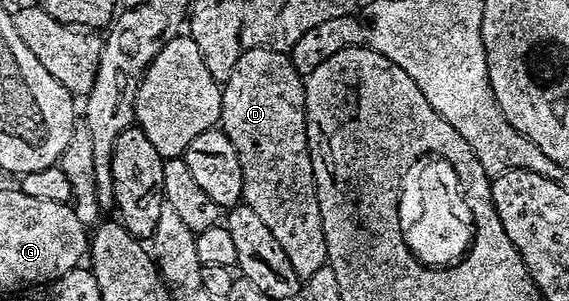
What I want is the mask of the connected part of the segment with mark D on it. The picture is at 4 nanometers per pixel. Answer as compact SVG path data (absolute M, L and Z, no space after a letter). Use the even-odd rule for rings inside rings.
M266 48L241 51L232 75L222 86L220 128L238 152L243 201L282 244L301 278L328 262L313 164L305 132L305 88L287 53Z

